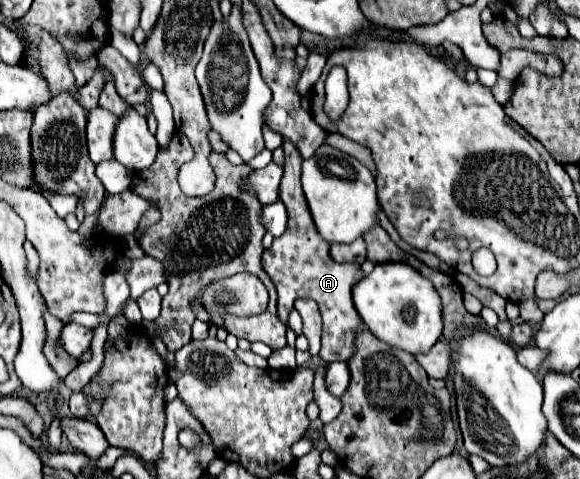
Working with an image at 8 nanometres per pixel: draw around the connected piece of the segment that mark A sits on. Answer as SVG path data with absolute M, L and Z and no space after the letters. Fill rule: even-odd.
M283 141L283 149L285 149L285 173L283 173L283 181L281 181L281 201L287 207L289 227L263 253L263 269L277 287L279 319L283 323L287 323L287 317L289 317L289 311L291 311L295 299L299 299L299 297L313 299L319 305L319 311L323 317L323 347L321 347L319 357L327 363L347 361L353 355L355 333L361 327L365 327L357 315L357 309L353 307L353 301L351 301L351 287L363 275L359 271L359 265L335 263L329 257L329 243L325 243L321 239L321 235L315 231L315 223L313 223L311 213L307 211L307 203L303 199L303 191L301 191L301 183L299 183L303 159L299 157L299 151L289 141Z

